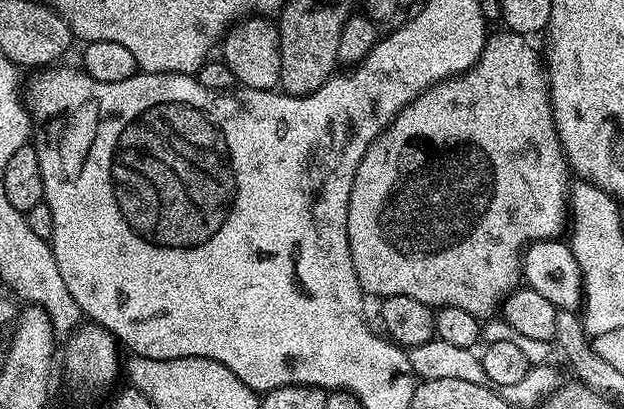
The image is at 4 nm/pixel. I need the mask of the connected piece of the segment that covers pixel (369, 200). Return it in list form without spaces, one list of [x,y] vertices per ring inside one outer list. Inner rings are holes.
[[[502,29],[499,35],[491,34],[489,38],[487,38],[484,49],[476,61],[476,65],[469,67],[463,75],[454,75],[451,79],[445,79],[443,83],[438,83],[435,87],[428,88],[424,94],[417,95],[417,97],[386,126],[386,130],[378,136],[377,141],[364,153],[364,157],[356,169],[356,177],[352,181],[352,193],[348,197],[348,245],[352,249],[352,269],[356,269],[356,277],[360,281],[363,292],[365,292],[367,296],[378,295],[377,298],[379,300],[384,300],[388,297],[403,295],[404,297],[412,297],[416,301],[424,301],[424,305],[435,309],[440,307],[464,309],[467,313],[472,313],[480,321],[485,321],[499,310],[502,300],[519,286],[520,276],[522,274],[522,252],[526,250],[527,246],[541,239],[557,239],[567,230],[568,192],[572,186],[572,175],[568,170],[566,157],[562,153],[562,142],[558,140],[558,134],[554,128],[554,114],[550,109],[550,85],[544,66],[544,59],[540,54],[539,48],[537,51],[530,43],[533,42],[531,42],[527,36],[517,35],[514,31],[509,29]]]

